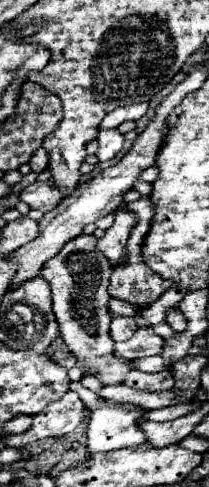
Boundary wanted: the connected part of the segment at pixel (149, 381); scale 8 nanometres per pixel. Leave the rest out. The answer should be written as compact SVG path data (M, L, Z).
M130 370L124 378L124 384L132 386L132 388L148 390L148 392L162 392L162 390L170 390L174 386L174 378L172 378L170 370L164 370L158 374L146 374L146 372Z

